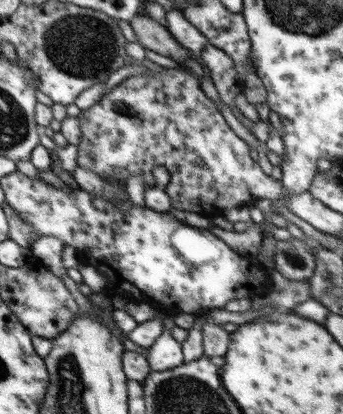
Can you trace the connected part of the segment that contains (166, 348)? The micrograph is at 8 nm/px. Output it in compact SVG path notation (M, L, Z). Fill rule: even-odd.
M166 315L163 319L163 333L148 347L148 365L152 370L165 371L183 364L182 344L171 336L171 330L177 326L173 317Z

